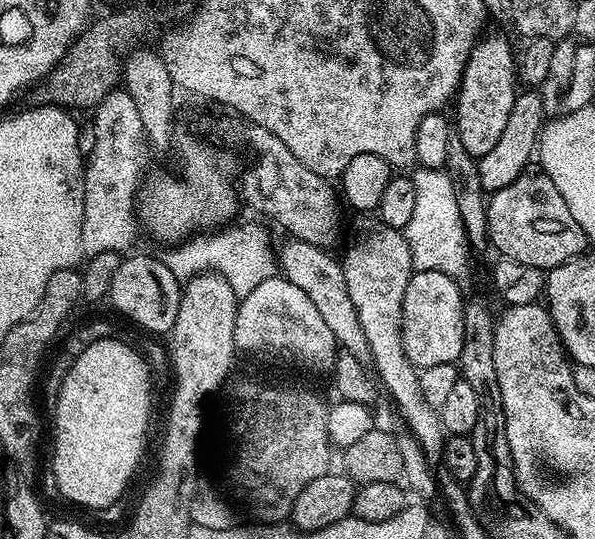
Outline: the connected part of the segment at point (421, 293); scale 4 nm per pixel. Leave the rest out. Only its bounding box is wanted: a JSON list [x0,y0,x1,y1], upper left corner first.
[402,270,464,369]

